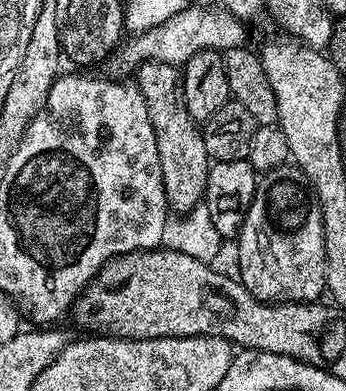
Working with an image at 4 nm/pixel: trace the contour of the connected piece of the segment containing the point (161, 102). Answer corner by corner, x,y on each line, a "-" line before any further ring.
151,60
141,64
134,73
136,89
146,102
146,110
154,126
154,138
158,142
158,158
162,166
164,193
168,199
169,209
176,214
187,214
203,201
210,167
204,133
186,110
186,100
182,94
183,81
181,69
175,64
166,62

